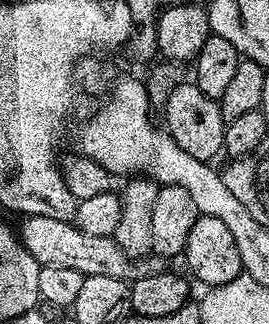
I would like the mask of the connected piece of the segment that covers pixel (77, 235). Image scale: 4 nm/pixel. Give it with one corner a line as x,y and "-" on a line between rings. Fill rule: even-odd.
24,216
18,221
17,235
19,241
33,254
33,258
45,268
64,268
77,270
85,276
108,276
118,280
132,282
138,276
147,276
153,270
152,261
147,258
132,258
117,246
114,236
85,234
75,223
44,216

